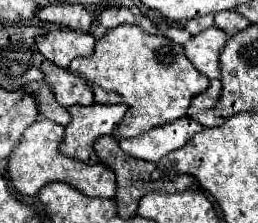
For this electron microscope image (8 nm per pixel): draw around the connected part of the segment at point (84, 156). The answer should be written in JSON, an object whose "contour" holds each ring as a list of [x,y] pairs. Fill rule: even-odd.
{"contour":[[[93,103],[89,107],[83,105],[67,107],[67,111],[71,115],[71,123],[65,127],[59,151],[87,165],[99,163],[93,151],[93,143],[97,137],[113,133],[117,123],[123,119],[127,107]]]}

